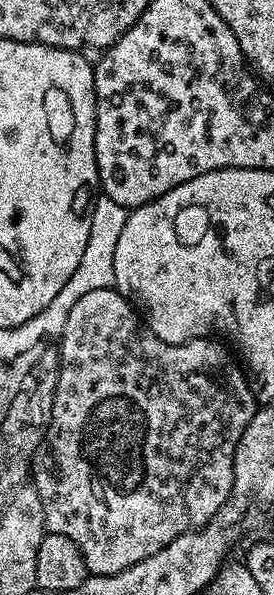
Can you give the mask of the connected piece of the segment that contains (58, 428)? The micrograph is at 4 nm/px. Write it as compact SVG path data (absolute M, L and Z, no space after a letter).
M115 288L92 290L73 305L73 310L69 310L65 330L57 341L59 377L53 398L51 425L47 428L47 437L43 439L35 459L31 461L31 476L33 486L41 498L47 523L46 531L65 534L65 538L73 538L73 542L85 558L90 575L117 574L129 566L137 566L137 562L149 558L149 554L157 554L157 550L165 550L165 546L169 546L173 538L186 532L194 532L195 529L208 524L213 514L221 510L221 506L231 493L237 442L241 442L241 434L245 434L245 426L249 426L253 418L257 397L244 369L237 363L236 357L234 355L231 357L221 345L214 342L219 343L211 338L200 338L184 344L170 344L157 338L157 334L153 334L153 330L147 327L142 315L136 311L131 301Z

